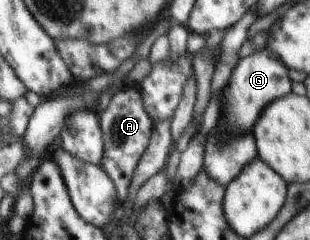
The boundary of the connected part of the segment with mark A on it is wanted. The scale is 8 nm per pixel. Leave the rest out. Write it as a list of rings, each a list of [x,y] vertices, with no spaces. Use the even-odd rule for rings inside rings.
[[[134,85],[124,86],[109,101],[107,109],[101,108],[98,114],[104,142],[104,155],[100,167],[111,179],[118,194],[118,203],[122,205],[128,195],[137,165],[149,145],[155,125],[145,110],[138,87]]]

